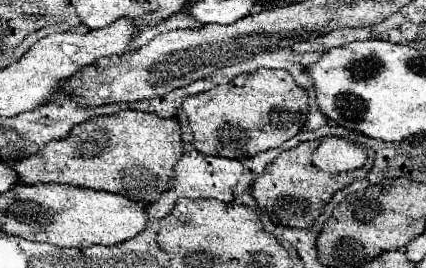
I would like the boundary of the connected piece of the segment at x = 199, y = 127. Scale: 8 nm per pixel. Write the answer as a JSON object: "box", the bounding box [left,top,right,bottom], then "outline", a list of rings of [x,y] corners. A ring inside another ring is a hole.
{"box":[182,70,308,158],"outline":[[[256,70],[240,74],[228,84],[184,98],[182,110],[188,116],[190,132],[194,136],[192,144],[198,152],[226,158],[248,158],[278,148],[302,130],[308,112],[308,94],[296,86],[286,70]]]}

